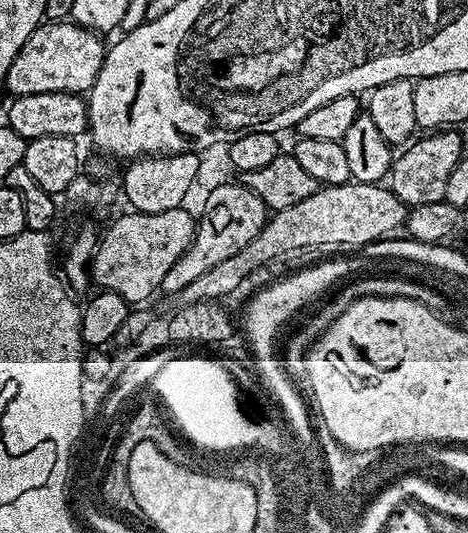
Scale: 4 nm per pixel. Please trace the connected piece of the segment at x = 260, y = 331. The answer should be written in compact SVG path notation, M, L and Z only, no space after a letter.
M358 255L348 259L326 261L298 271L260 290L247 305L244 315L244 327L248 337L246 341L249 350L253 353L257 373L264 385L274 389L280 395L280 399L284 401L284 405L288 405L288 409L305 409L307 404L293 385L295 382L291 379L278 354L278 345L276 349L274 339L280 327L286 322L289 324L302 310L305 310L314 300L322 297L324 293L329 292L336 284L361 274L367 265L367 261Z

